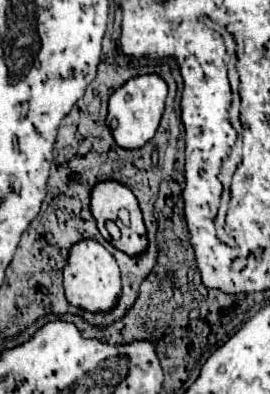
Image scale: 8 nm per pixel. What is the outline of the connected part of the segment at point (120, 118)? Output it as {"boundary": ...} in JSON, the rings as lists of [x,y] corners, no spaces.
{"boundary":[[[147,74],[147,76],[131,78],[129,82],[123,84],[123,88],[119,88],[109,98],[107,126],[109,126],[115,142],[121,148],[125,148],[125,150],[141,148],[155,136],[155,132],[159,128],[161,114],[163,114],[165,96],[167,96],[167,84],[163,82],[163,78],[157,74]]]}

